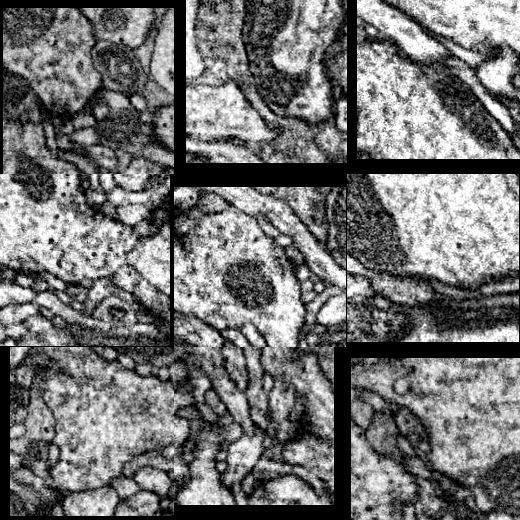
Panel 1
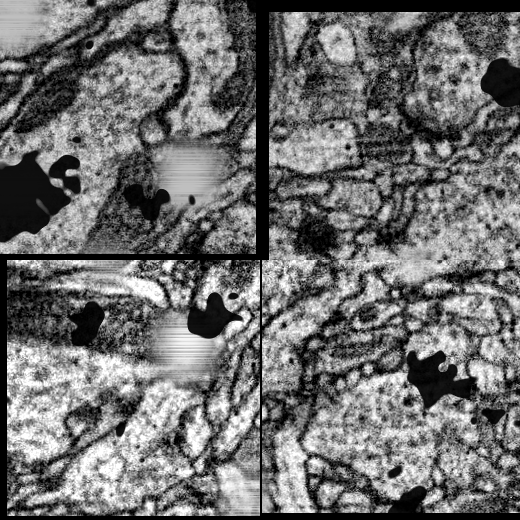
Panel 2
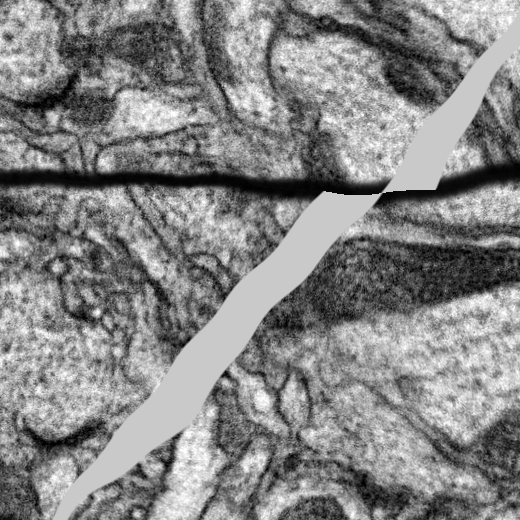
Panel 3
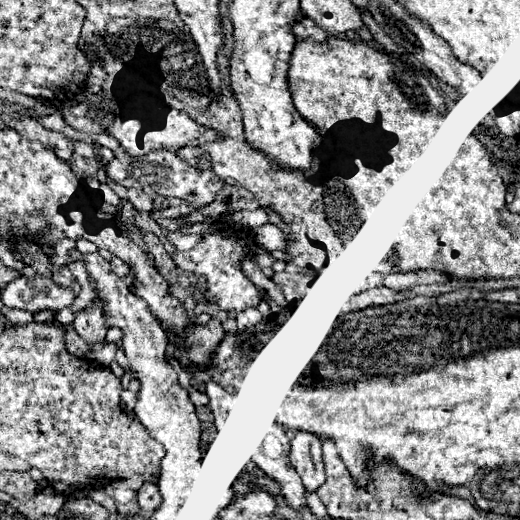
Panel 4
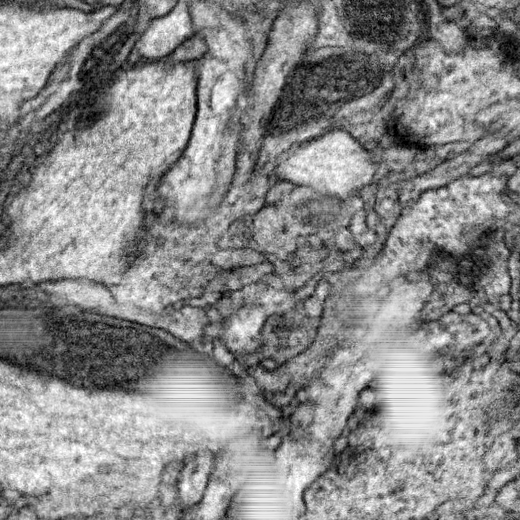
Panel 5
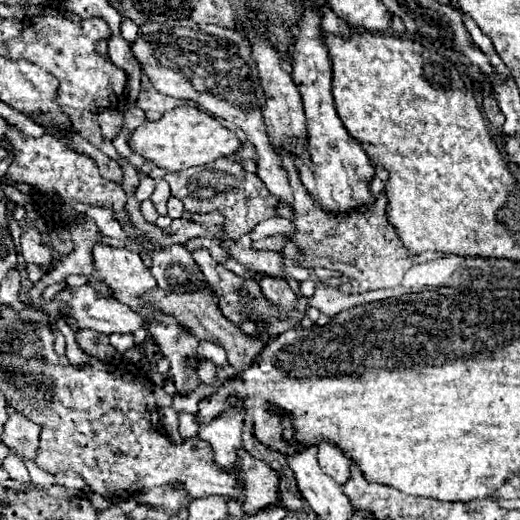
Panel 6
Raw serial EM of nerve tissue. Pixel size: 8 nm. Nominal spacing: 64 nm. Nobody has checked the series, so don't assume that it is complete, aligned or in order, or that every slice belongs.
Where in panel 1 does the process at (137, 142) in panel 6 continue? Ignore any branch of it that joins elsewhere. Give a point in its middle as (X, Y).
(207, 112)

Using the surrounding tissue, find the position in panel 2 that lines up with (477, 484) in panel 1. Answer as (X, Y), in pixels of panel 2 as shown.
(11, 465)

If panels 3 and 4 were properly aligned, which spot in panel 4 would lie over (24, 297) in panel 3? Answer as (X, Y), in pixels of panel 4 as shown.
(33, 341)

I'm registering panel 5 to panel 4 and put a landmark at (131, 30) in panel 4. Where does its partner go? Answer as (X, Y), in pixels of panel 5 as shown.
(358, 66)

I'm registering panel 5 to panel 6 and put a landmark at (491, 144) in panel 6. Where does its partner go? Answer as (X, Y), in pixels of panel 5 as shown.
(46, 176)

